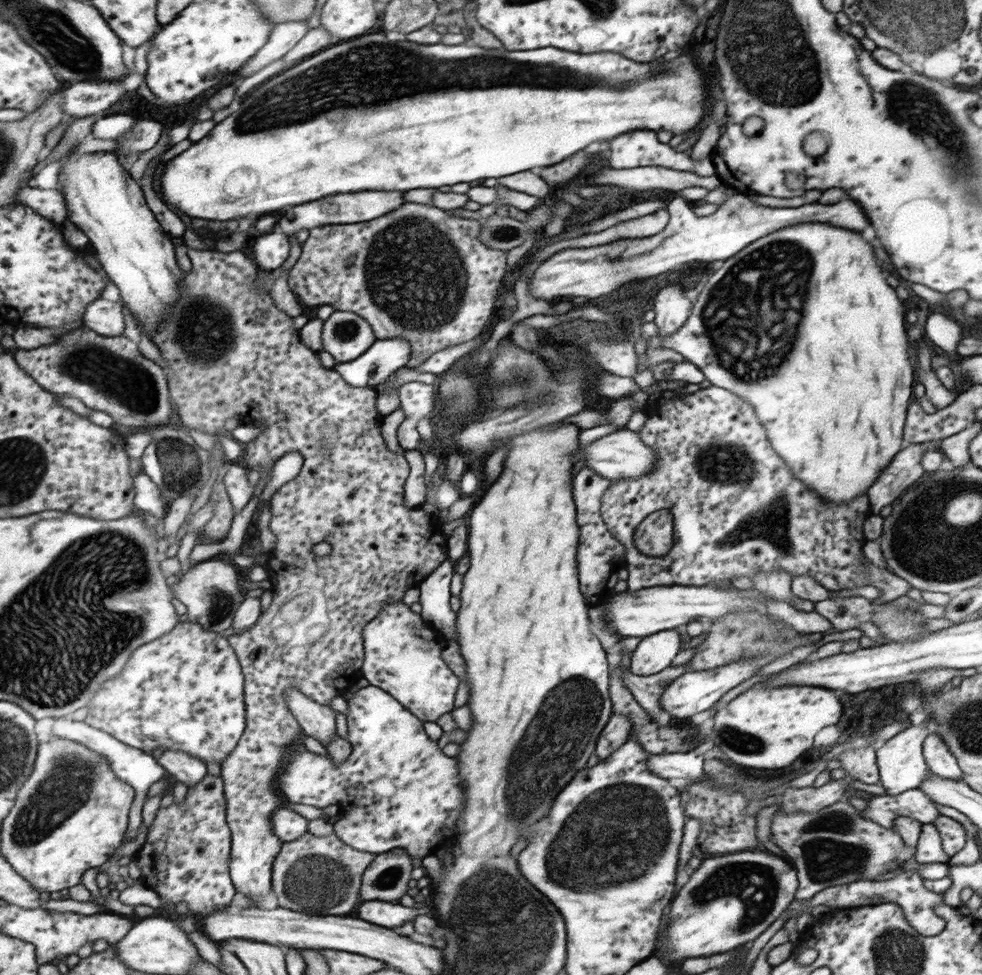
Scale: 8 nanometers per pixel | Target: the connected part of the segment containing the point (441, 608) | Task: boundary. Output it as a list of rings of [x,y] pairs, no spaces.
[[[444,560],[419,585],[419,601],[423,620],[437,628],[445,640],[456,641],[456,614],[450,610],[449,600],[454,593],[450,587],[454,568]]]

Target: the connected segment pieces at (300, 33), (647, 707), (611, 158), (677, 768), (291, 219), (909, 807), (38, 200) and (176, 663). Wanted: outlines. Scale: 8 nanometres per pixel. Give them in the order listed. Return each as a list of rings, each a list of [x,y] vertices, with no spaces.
[[[291,20],[287,24],[275,25],[267,44],[239,70],[239,76],[249,78],[261,68],[277,62],[295,48],[309,31],[306,20]]]
[[[685,664],[665,668],[649,676],[637,676],[627,669],[621,671],[621,682],[623,686],[633,695],[638,706],[647,712],[656,722],[657,715],[661,712],[659,707],[659,697],[671,681],[681,676],[684,672],[691,670]]]
[[[631,132],[631,136],[619,136],[619,140],[611,140],[609,142],[609,156],[607,156],[607,166],[609,168],[635,168],[635,166],[665,166],[665,168],[671,168],[671,170],[689,170],[693,174],[699,174],[699,176],[711,176],[715,174],[715,168],[713,168],[713,162],[711,162],[711,156],[699,160],[699,162],[693,162],[691,158],[687,158],[685,154],[677,154],[673,152],[667,144],[659,144],[655,140],[655,134],[653,132]]]
[[[701,748],[686,753],[669,753],[663,755],[650,754],[647,757],[647,768],[665,780],[693,780],[703,776],[703,763],[706,758],[701,756]]]
[[[351,192],[351,194],[333,194],[315,202],[307,202],[301,206],[291,208],[281,220],[279,226],[281,230],[289,235],[294,236],[299,230],[311,230],[323,224],[355,224],[355,222],[367,222],[373,218],[383,216],[385,212],[391,212],[403,204],[403,192]]]
[[[919,788],[895,796],[887,794],[873,796],[869,799],[867,807],[860,812],[863,812],[863,818],[869,818],[871,822],[877,822],[883,828],[891,828],[891,822],[897,816],[907,816],[921,823],[931,823],[939,815],[933,802]]]
[[[33,185],[19,189],[17,200],[23,204],[31,204],[31,208],[53,222],[63,226],[69,209],[67,209],[67,197],[59,189],[39,189]]]
[[[186,620],[163,638],[135,650],[127,668],[123,668],[117,678],[107,680],[95,694],[95,700],[91,700],[87,724],[148,753],[159,748],[183,750],[207,765],[215,762],[222,765],[246,732],[246,697],[242,664],[228,638],[219,632],[208,632],[202,624]]]

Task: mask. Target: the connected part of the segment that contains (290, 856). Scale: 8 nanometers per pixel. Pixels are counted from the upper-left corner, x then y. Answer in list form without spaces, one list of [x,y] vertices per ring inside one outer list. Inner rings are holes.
[[[307,831],[295,841],[283,842],[272,880],[278,906],[317,916],[347,916],[359,902],[359,878],[373,859],[369,852],[352,848],[335,833],[321,837]]]

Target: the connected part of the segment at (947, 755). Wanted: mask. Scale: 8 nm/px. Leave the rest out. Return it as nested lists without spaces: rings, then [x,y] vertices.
[[[928,730],[922,742],[922,755],[930,772],[947,780],[961,780],[961,769],[955,757],[944,746],[937,733]]]

